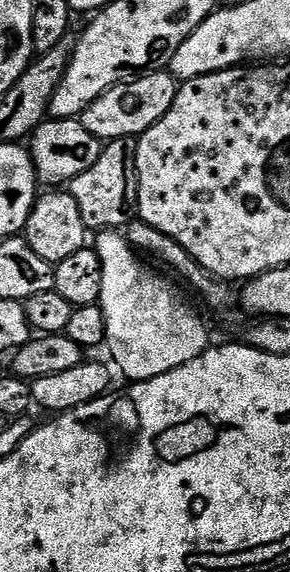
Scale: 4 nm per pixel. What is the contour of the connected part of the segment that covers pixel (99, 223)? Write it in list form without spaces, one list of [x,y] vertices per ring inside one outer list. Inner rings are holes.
[[[137,139],[111,140],[102,149],[100,162],[92,170],[84,170],[80,178],[71,180],[68,191],[80,206],[87,229],[95,233],[122,230],[135,219],[138,211]]]

